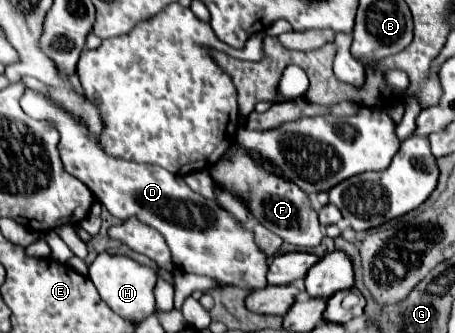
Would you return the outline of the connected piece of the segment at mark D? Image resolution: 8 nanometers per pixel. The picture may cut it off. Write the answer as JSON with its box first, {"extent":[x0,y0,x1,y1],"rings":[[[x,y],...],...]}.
{"extent":[21,89,301,315],"rings":[[[27,89],[21,97],[21,109],[33,117],[33,119],[39,119],[39,121],[45,121],[49,125],[53,125],[61,139],[59,139],[59,155],[61,155],[61,161],[67,169],[67,173],[71,173],[73,177],[77,177],[83,185],[87,185],[87,189],[93,193],[93,197],[113,215],[117,217],[119,221],[127,221],[131,217],[139,219],[143,225],[149,225],[153,227],[155,231],[159,231],[167,243],[167,247],[171,249],[171,257],[173,257],[173,263],[185,271],[185,273],[195,273],[195,275],[207,275],[207,277],[213,277],[217,279],[219,283],[223,285],[237,285],[237,287],[245,287],[245,289],[259,289],[257,293],[251,293],[247,297],[247,309],[255,311],[255,313],[273,313],[273,315],[285,315],[291,305],[295,303],[297,295],[301,293],[299,287],[263,287],[263,279],[265,279],[265,269],[267,269],[267,257],[259,251],[259,247],[255,245],[255,239],[253,239],[253,233],[249,229],[243,229],[225,209],[217,207],[215,201],[209,201],[205,197],[201,197],[199,193],[191,191],[187,187],[187,183],[161,169],[161,167],[155,167],[155,165],[141,165],[141,163],[133,163],[133,161],[123,161],[119,157],[111,157],[101,145],[99,145],[99,139],[93,137],[91,133],[87,133],[87,129],[77,123],[65,109],[57,107],[55,103],[51,103],[47,99],[47,95],[39,93],[39,91],[33,91],[33,89]]]}

